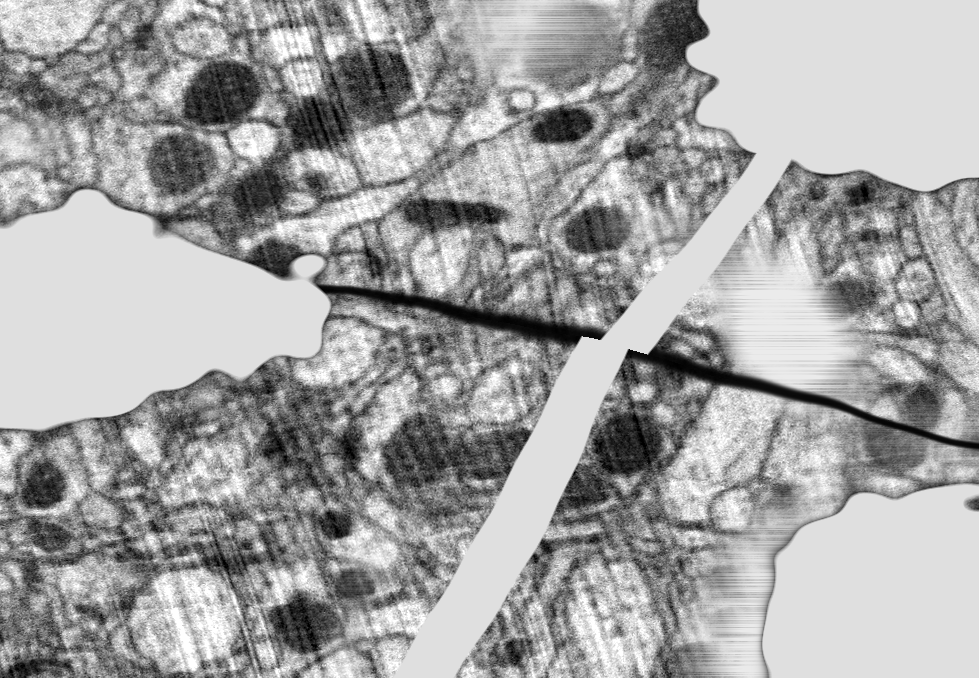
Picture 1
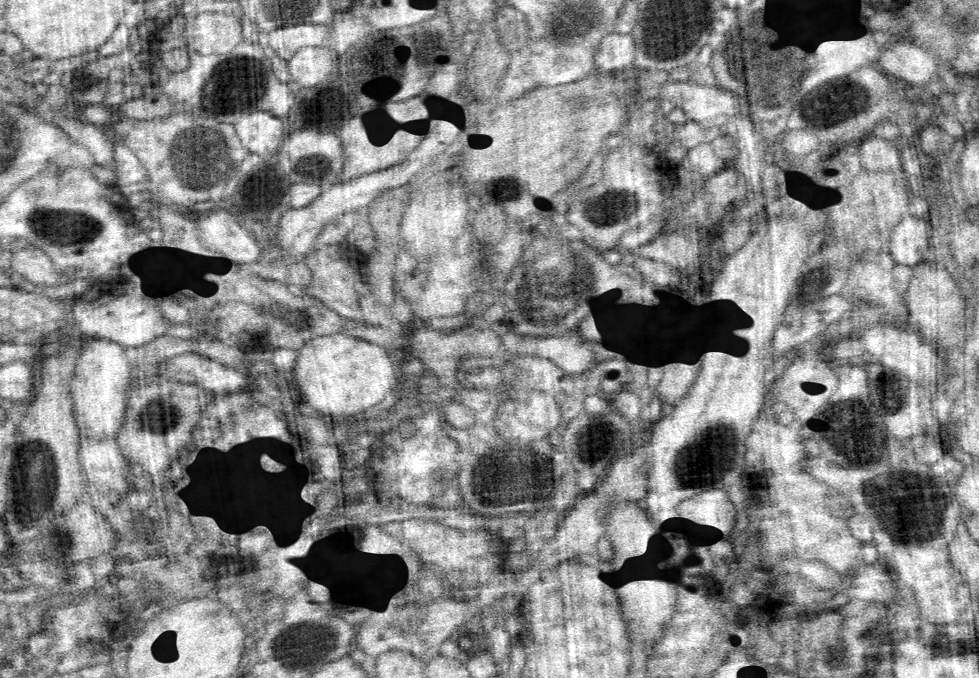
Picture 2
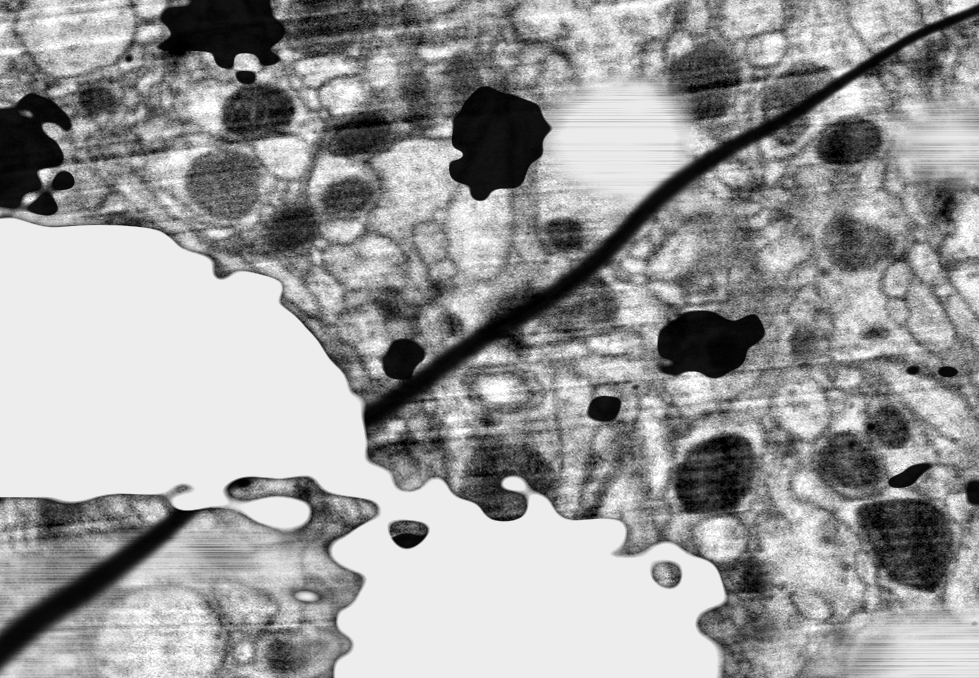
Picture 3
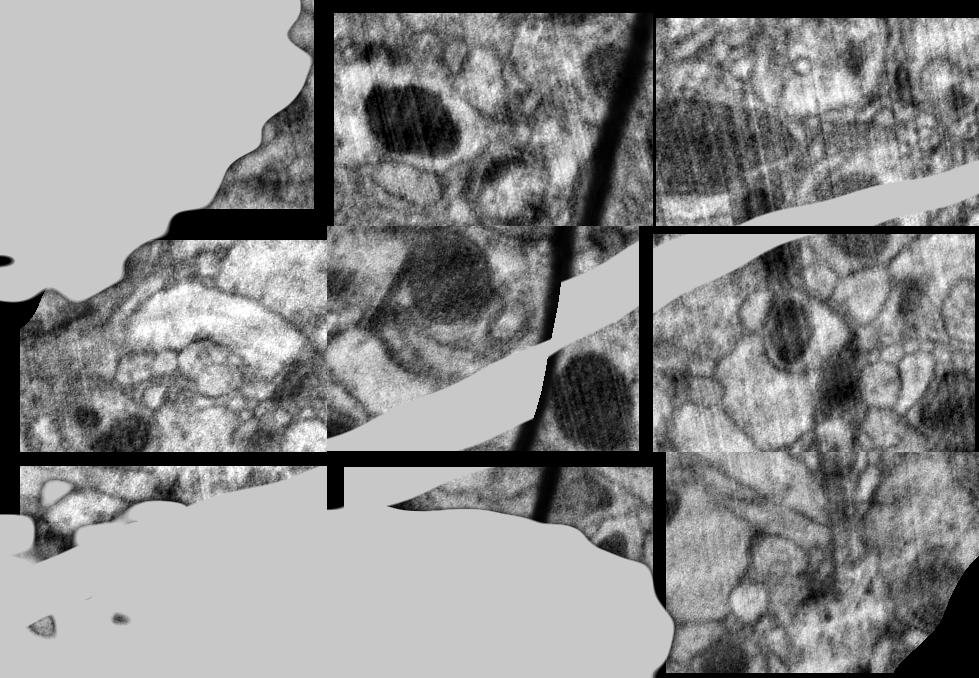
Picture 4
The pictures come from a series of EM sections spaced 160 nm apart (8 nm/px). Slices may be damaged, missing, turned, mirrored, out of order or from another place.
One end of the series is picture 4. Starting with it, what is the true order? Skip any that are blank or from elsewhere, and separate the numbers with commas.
4, 3, 2, 1

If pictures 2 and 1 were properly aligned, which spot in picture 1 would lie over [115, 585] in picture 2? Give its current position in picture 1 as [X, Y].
[108, 549]

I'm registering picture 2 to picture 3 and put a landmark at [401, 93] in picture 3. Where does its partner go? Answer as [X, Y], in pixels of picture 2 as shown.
[362, 60]

